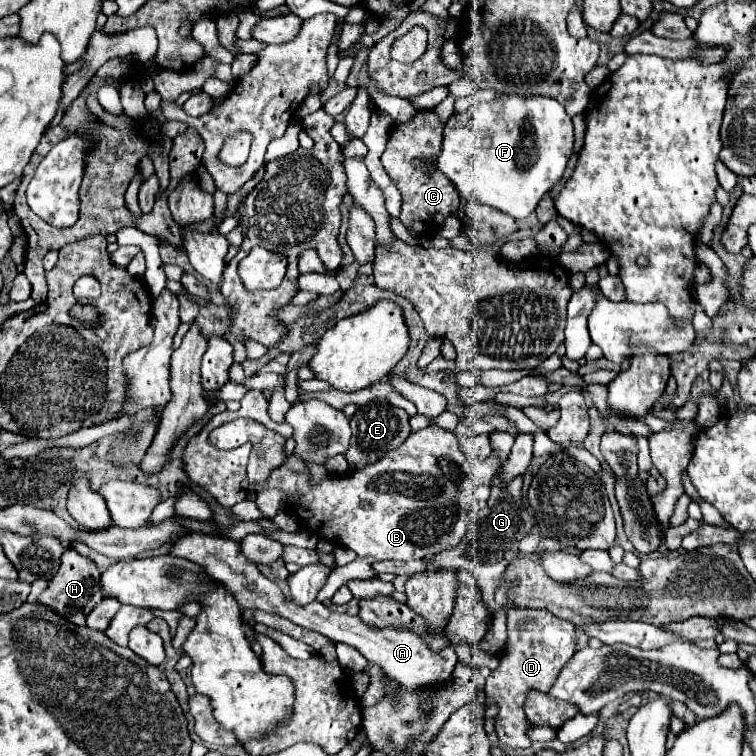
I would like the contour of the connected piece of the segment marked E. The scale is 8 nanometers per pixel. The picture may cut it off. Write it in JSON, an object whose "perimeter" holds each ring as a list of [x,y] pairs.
{"perimeter":[[[368,401],[366,405],[358,407],[358,411],[350,419],[350,429],[352,429],[352,439],[350,439],[350,447],[346,451],[346,461],[348,461],[348,465],[354,465],[356,469],[376,461],[384,453],[396,449],[410,435],[406,411],[392,407],[388,401]]]}

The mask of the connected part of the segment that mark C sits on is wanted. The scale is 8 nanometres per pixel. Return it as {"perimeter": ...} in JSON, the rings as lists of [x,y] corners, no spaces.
{"perimeter":[[[418,111],[418,115],[408,125],[394,125],[390,131],[390,139],[386,143],[386,149],[380,157],[386,173],[392,177],[396,187],[402,193],[402,215],[400,221],[416,235],[432,235],[436,233],[444,219],[454,215],[458,211],[460,197],[454,189],[454,185],[444,177],[438,169],[430,175],[420,173],[412,167],[412,159],[416,157],[436,157],[440,153],[440,141],[442,141],[442,123],[434,111]]]}

